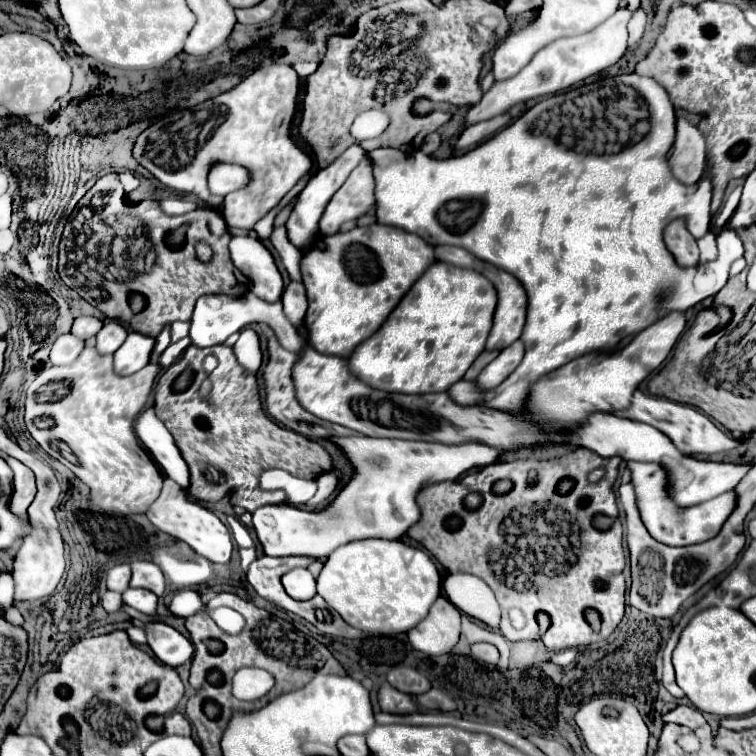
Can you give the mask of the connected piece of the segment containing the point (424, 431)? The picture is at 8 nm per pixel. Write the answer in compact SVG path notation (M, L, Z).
M681 311L667 315L665 319L653 323L645 331L641 331L625 349L615 353L587 353L547 377L539 379L531 387L529 395L529 415L515 417L485 405L459 407L455 405L447 393L435 395L403 395L403 393L387 393L379 389L371 389L361 379L357 379L349 367L347 359L321 355L307 341L307 327L301 323L297 333L305 339L303 349L293 365L291 377L295 385L295 397L301 407L313 413L319 419L339 423L367 437L397 437L397 439L415 439L415 441L435 441L457 445L465 441L477 441L485 445L493 445L501 451L509 451L523 445L559 445L563 441L559 435L547 439L543 431L553 429L569 429L571 425L579 425L593 411L621 411L631 403L633 391L639 383L655 371L669 351L673 349L677 337L685 329L685 315Z

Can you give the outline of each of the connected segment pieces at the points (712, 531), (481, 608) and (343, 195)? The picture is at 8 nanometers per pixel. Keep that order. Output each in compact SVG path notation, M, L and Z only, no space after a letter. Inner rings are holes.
M629 461L627 467L631 469L631 475L633 475L633 485L635 485L635 493L637 493L637 505L641 511L641 519L643 519L647 531L651 533L651 537L657 539L659 543L665 543L671 547L683 547L683 545L695 545L695 543L709 541L711 537L715 537L719 533L719 529L727 521L727 517L731 515L731 509L735 509L735 491L727 491L705 503L681 509L667 495L667 475L661 465Z
M449 573L443 581L443 591L457 609L489 625L491 629L499 629L499 603L495 601L495 593L491 593L491 589L487 589L479 577L471 573Z
M363 161L347 179L347 183L333 195L321 221L319 235L329 237L339 231L339 227L349 219L359 219L365 211L375 205L375 181L369 161Z

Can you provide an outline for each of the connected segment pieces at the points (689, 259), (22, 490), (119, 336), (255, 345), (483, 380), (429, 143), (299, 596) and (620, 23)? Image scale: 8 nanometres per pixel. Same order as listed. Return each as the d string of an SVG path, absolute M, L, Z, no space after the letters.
M677 219L667 225L665 245L671 251L671 255L675 257L677 265L693 267L699 263L699 247L697 247L697 241L693 239L693 235L687 231L685 219Z
M5 455L5 461L9 463L9 467L15 473L15 489L13 489L13 497L11 497L11 511L15 511L19 517L25 517L27 507L31 505L33 497L35 497L35 475L31 473L29 467L25 467L21 461Z
M107 319L103 329L97 333L97 351L115 353L123 345L125 339L127 339L127 329L119 321Z
M243 329L239 335L239 341L233 347L237 361L249 369L251 373L257 373L261 367L261 347L259 347L259 337L253 329Z
M515 341L513 345L509 345L507 349L503 349L499 353L497 359L493 359L475 379L475 385L479 385L479 389L495 389L495 385L501 385L521 363L525 351L523 351L523 343Z
M433 131L433 133L429 133L429 135L425 137L425 143L423 143L421 151L423 151L425 155L431 155L433 151L437 151L439 143L441 143L441 135L439 135L437 131Z
M293 569L283 575L283 587L297 601L315 597L315 577L307 569Z
M621 7L613 17L609 17L603 25L595 27L593 31L577 35L577 37L563 37L563 39L553 41L551 45L539 49L539 53L535 53L535 57L529 61L527 67L521 69L521 73L517 73L515 77L511 77L507 81L493 83L493 87L483 95L481 103L469 107L469 111L465 113L463 127L469 127L479 121L501 115L515 103L529 101L529 99L543 97L543 95L555 95L559 89L563 91L563 89L587 79L589 75L595 75L595 73L611 67L613 63L617 63L627 49L627 21L631 19L633 13L635 11L631 11L629 7Z

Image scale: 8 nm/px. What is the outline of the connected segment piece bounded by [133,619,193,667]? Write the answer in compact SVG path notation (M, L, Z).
M133 619L133 625L147 629L149 647L153 649L155 657L161 663L167 663L171 667L179 667L191 659L191 655L193 655L191 641L185 635L181 635L177 629L173 629L171 625L159 623L159 621L145 625L137 619Z

